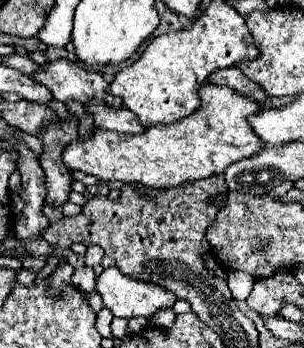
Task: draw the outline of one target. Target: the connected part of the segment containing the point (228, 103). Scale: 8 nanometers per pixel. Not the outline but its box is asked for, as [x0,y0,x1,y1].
[62,84,264,188]

